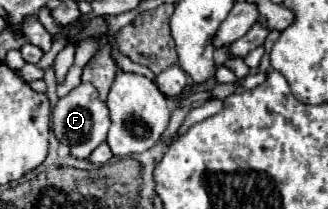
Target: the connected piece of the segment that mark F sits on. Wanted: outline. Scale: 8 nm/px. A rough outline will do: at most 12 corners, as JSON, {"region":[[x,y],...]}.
{"region":[[80,84],[52,112],[56,138],[86,160],[106,140],[108,108]]}

